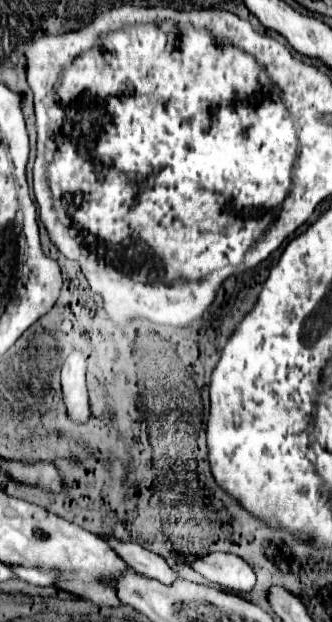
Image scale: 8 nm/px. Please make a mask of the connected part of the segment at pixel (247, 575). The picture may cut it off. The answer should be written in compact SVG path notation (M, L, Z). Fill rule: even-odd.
M211 552L201 558L195 558L193 562L189 562L189 566L195 572L199 572L203 578L207 578L209 582L223 586L237 594L251 590L255 584L253 570L249 568L249 564L245 560L241 560L235 554Z

